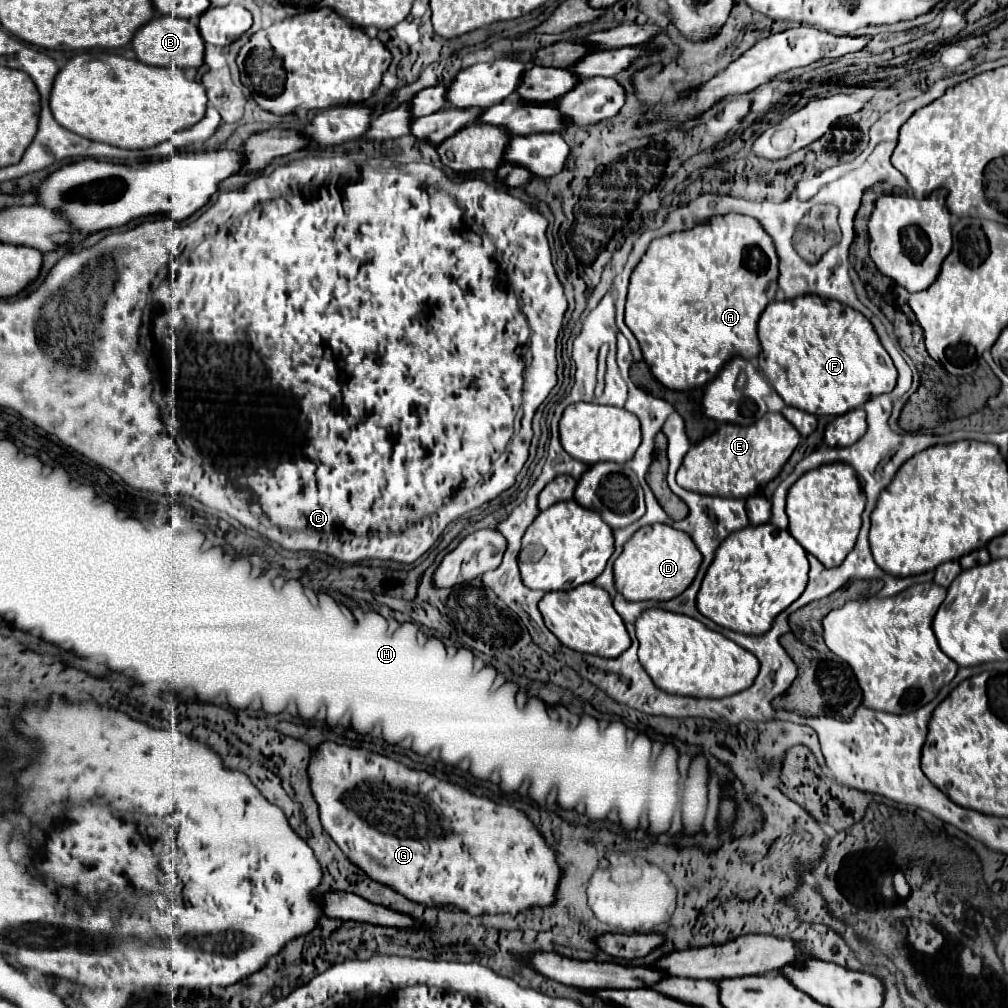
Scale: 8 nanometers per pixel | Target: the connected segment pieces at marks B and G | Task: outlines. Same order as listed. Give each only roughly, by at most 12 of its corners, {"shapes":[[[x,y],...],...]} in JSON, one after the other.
{"shapes":[[[156,16],[134,34],[148,66],[200,68],[194,20]],[[320,744],[324,830],[372,880],[476,916],[554,902],[520,810]]]}

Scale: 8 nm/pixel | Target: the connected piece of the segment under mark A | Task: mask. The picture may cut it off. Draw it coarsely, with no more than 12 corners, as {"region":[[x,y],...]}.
{"region":[[756,218],[656,238],[624,316],[656,380],[760,354],[778,262]]}

